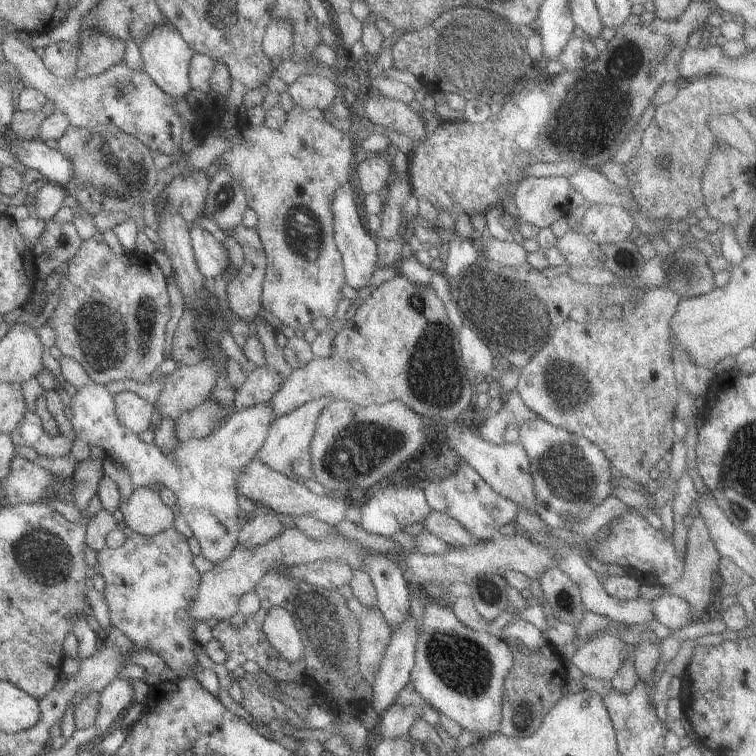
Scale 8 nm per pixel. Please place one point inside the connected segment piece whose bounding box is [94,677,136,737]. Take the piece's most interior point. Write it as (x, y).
(118, 696)

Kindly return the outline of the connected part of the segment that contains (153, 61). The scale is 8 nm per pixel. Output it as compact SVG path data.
M160 23L152 31L147 33L145 39L138 44L140 58L144 65L144 72L151 77L151 80L163 91L171 96L185 98L192 88L189 84L189 63L195 54L182 36L167 23Z

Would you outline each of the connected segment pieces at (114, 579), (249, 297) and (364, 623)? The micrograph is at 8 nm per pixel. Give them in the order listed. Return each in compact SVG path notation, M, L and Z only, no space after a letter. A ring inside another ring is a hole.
M174 527L155 536L129 532L126 542L116 550L105 547L97 552L96 573L102 576L106 585L103 594L109 609L111 627L126 634L138 647L161 655L166 665L179 675L178 678L193 676L193 671L188 668L197 666L195 662L195 648L199 646L195 636L197 623L189 618L187 612L191 601L196 597L201 580L201 574L193 564L194 558L186 536Z
M239 225L225 232L232 236L243 251L243 266L228 280L228 308L239 319L252 322L261 310L261 289L265 278L267 259L255 228Z
M353 597L348 600L347 608L357 617L359 625L357 666L363 678L371 686L375 682L378 666L382 661L393 629L377 606L363 606Z

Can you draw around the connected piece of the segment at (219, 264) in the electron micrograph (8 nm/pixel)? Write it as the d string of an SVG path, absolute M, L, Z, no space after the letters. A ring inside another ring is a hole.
M193 224L189 230L191 248L198 271L206 279L224 275L231 266L226 248L210 232Z

